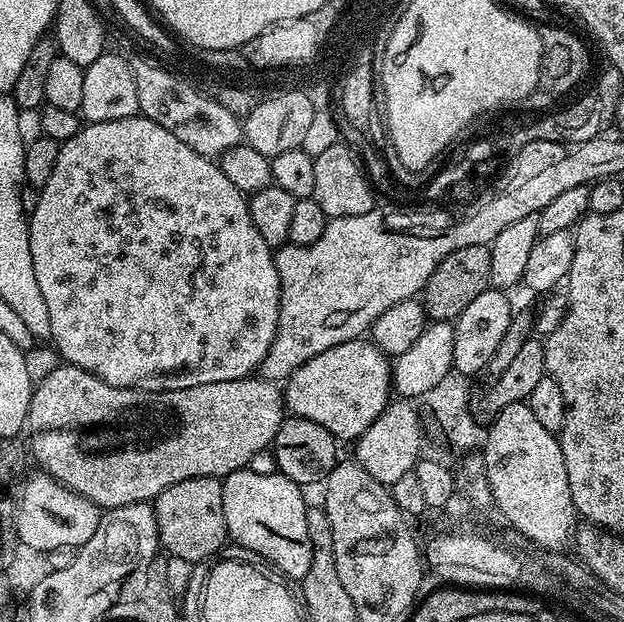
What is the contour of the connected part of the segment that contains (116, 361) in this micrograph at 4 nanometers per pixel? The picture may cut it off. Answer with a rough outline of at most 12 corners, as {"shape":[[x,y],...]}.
{"shape":[[138,113],[28,212],[64,362],[248,379],[281,278],[246,195]]}

